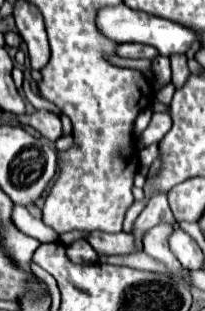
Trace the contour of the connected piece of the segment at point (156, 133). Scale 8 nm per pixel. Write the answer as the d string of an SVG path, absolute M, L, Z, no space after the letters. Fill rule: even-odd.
M153 113L153 117L151 117L151 121L149 121L149 125L143 131L139 141L145 147L151 145L151 143L159 143L169 129L171 129L171 117L169 117L169 113Z

